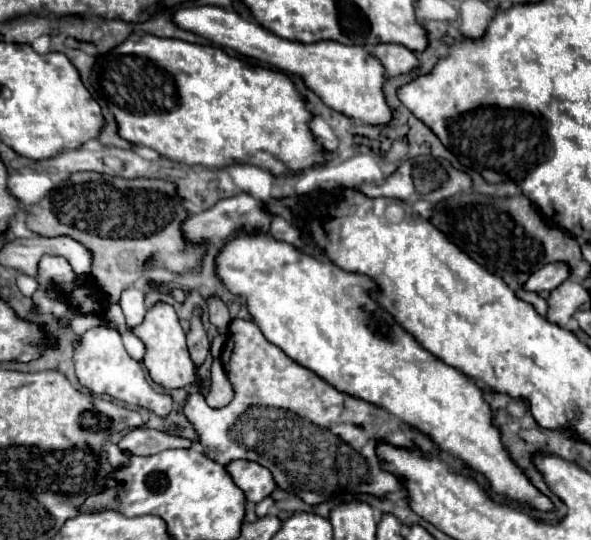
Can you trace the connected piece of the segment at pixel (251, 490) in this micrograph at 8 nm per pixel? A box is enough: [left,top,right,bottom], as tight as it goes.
[227,459,275,503]

